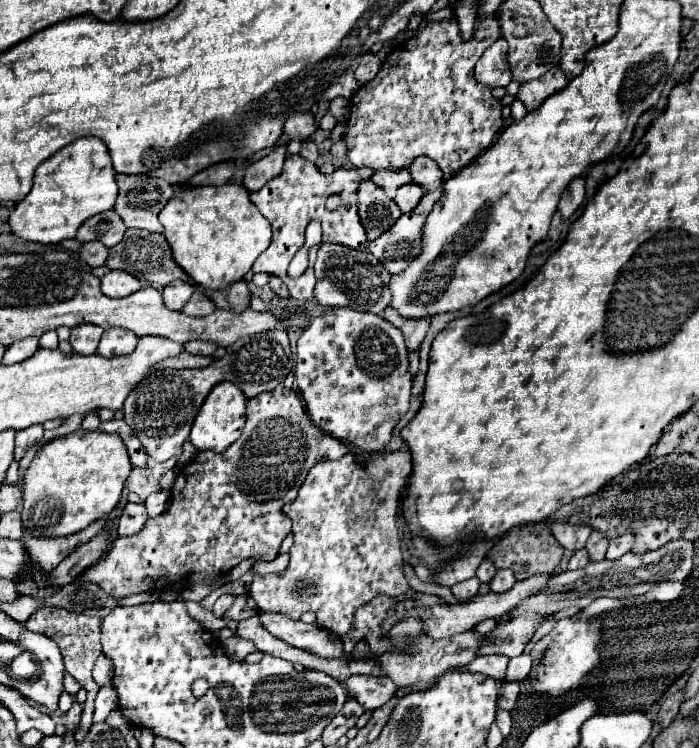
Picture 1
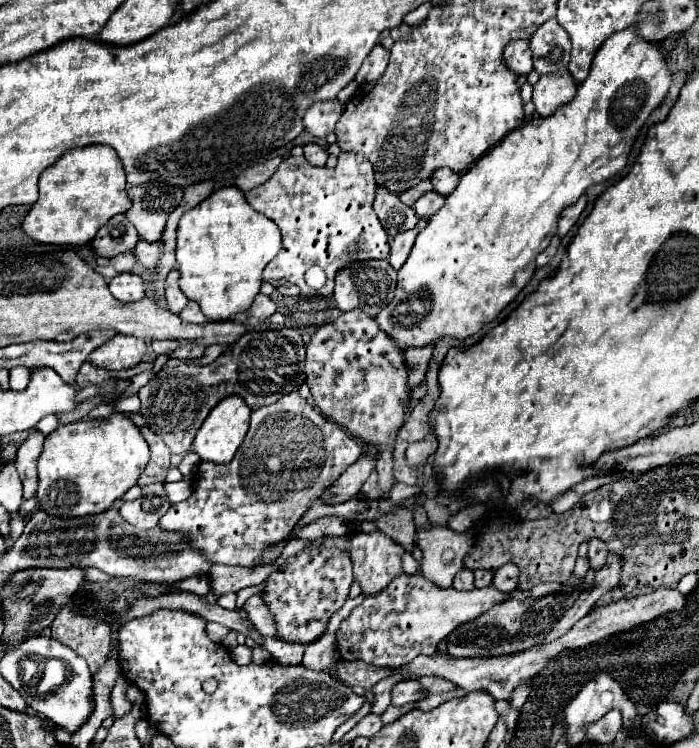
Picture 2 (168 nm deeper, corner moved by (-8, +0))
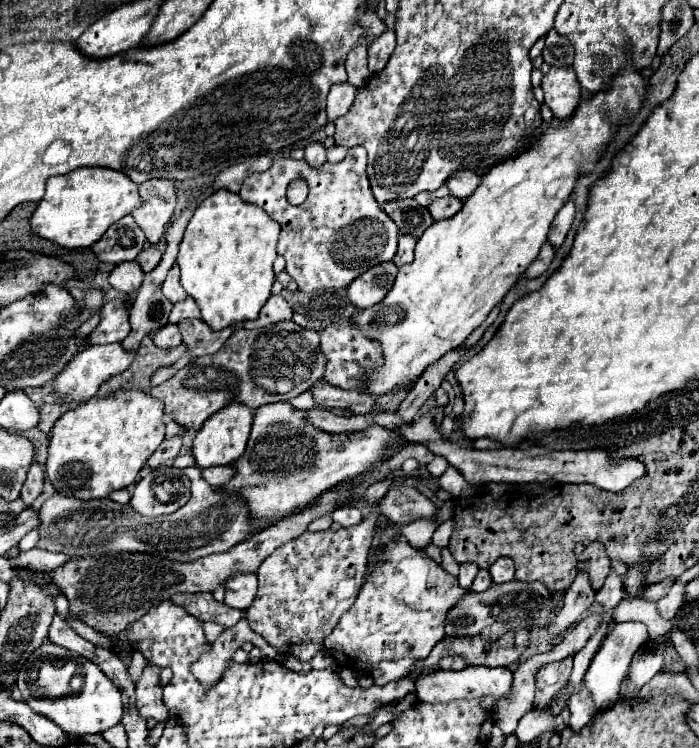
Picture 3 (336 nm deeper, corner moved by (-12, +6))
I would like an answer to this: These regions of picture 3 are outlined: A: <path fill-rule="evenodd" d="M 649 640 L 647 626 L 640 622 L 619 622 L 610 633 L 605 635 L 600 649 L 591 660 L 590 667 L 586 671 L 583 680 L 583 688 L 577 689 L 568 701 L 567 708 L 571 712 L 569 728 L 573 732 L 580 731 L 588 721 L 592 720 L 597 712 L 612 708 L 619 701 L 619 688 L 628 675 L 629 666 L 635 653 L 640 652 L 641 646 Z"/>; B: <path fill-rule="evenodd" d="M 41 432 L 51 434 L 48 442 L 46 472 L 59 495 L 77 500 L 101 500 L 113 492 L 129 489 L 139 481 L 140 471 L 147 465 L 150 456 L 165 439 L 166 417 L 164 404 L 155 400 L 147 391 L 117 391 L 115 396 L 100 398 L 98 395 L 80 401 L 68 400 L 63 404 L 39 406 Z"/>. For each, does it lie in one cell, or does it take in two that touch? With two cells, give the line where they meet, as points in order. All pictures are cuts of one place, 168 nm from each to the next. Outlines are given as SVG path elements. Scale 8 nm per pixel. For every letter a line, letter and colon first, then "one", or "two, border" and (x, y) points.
A: two, border (583, 688), (590, 695), (591, 702), (598, 711)
B: two, border (87, 401), (66, 411), (53, 424), (51, 433)

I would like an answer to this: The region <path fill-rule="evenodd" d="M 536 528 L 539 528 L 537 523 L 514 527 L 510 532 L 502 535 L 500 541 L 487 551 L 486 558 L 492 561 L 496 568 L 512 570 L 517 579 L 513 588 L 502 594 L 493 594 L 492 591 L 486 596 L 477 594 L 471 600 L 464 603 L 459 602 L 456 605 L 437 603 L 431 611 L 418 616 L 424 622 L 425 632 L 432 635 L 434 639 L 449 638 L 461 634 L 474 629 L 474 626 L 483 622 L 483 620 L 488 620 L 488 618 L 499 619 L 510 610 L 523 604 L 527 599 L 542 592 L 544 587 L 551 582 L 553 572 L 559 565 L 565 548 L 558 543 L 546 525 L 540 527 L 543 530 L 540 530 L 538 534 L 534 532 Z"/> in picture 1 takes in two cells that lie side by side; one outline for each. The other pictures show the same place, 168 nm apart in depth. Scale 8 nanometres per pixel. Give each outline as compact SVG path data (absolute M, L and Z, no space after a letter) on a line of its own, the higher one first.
M537 523L512 528L510 532L502 535L500 541L487 551L486 558L492 561L496 568L512 570L517 581L526 580L535 576L535 574L553 574L561 561L565 548L558 543L546 525L540 527L543 530L540 530L538 534L534 532L536 528L539 528Z
M535 574L535 576L526 580L516 581L515 586L508 590L508 592L493 594L491 591L489 594L486 594L486 596L477 594L474 598L471 598L471 600L465 601L464 603L459 602L456 605L437 603L433 606L431 611L418 617L424 622L425 632L432 635L432 638L449 638L474 629L474 626L483 622L483 620L488 620L488 618L499 619L501 616L504 616L504 614L510 612L510 610L523 604L527 599L542 592L544 587L548 586L548 583L551 582L552 578L553 574Z

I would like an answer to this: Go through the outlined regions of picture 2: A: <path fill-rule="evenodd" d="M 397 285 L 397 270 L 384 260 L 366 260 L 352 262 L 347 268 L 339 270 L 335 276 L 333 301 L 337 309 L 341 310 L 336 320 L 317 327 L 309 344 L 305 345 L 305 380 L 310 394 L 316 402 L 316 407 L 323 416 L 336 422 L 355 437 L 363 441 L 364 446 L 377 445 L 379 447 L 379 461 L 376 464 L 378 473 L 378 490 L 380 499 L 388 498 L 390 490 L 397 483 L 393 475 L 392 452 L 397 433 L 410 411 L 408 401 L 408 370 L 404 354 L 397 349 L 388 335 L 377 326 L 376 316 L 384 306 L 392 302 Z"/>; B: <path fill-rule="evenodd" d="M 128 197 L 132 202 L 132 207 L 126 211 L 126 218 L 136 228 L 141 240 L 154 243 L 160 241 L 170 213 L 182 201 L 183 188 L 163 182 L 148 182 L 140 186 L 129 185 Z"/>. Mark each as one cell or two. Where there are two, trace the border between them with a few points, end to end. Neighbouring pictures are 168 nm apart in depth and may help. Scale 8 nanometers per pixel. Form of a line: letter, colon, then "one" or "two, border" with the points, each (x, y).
A: two, border (341, 313), (360, 308), (372, 317)
B: one

